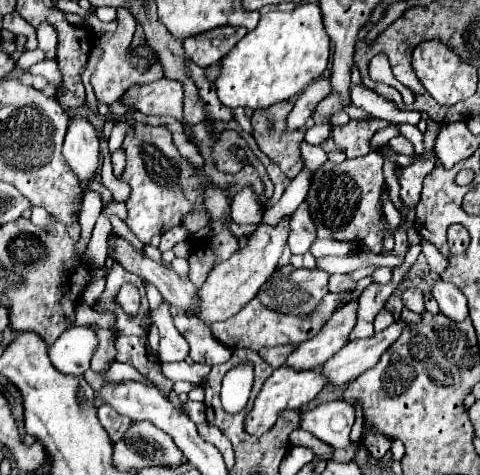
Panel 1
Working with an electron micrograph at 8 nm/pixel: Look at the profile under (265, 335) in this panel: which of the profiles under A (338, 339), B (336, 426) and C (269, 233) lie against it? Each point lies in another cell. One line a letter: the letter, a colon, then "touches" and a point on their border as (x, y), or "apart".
A: touches (318, 331)
B: apart
C: touches (236, 313)

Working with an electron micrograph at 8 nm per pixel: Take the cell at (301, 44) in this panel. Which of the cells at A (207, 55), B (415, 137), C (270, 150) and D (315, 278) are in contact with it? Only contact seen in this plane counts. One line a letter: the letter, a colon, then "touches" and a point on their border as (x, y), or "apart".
A: touches (235, 45)
B: apart
C: touches (272, 103)
D: apart

